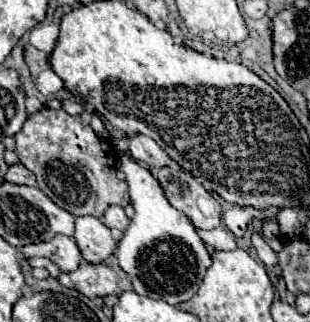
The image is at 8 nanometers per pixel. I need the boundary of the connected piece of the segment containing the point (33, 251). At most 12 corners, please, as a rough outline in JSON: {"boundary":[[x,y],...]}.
{"boundary":[[56,235],[24,245],[26,259],[46,257],[62,273],[76,271],[82,255],[76,241]]}

